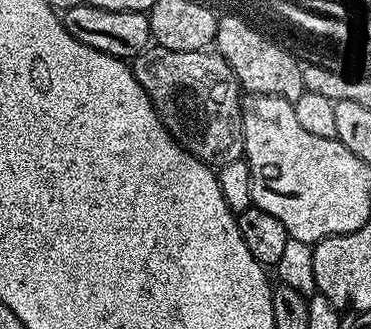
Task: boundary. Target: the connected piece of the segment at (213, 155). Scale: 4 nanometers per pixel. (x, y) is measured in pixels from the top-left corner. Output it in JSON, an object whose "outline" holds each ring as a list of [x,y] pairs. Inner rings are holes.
{"outline":[[[154,45],[132,59],[131,65],[135,80],[139,80],[153,106],[163,115],[165,129],[173,135],[174,142],[210,168],[243,157],[243,91],[224,56],[212,49],[171,52]]]}

